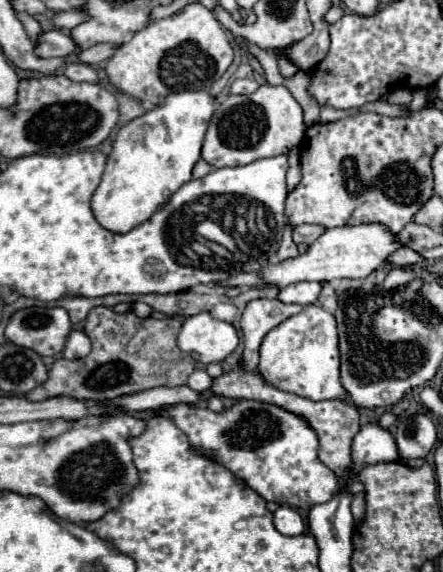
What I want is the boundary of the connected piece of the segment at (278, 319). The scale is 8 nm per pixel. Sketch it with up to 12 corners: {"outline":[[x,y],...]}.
{"outline":[[251,300],[241,316],[245,368],[257,368],[265,334],[299,304]]}

